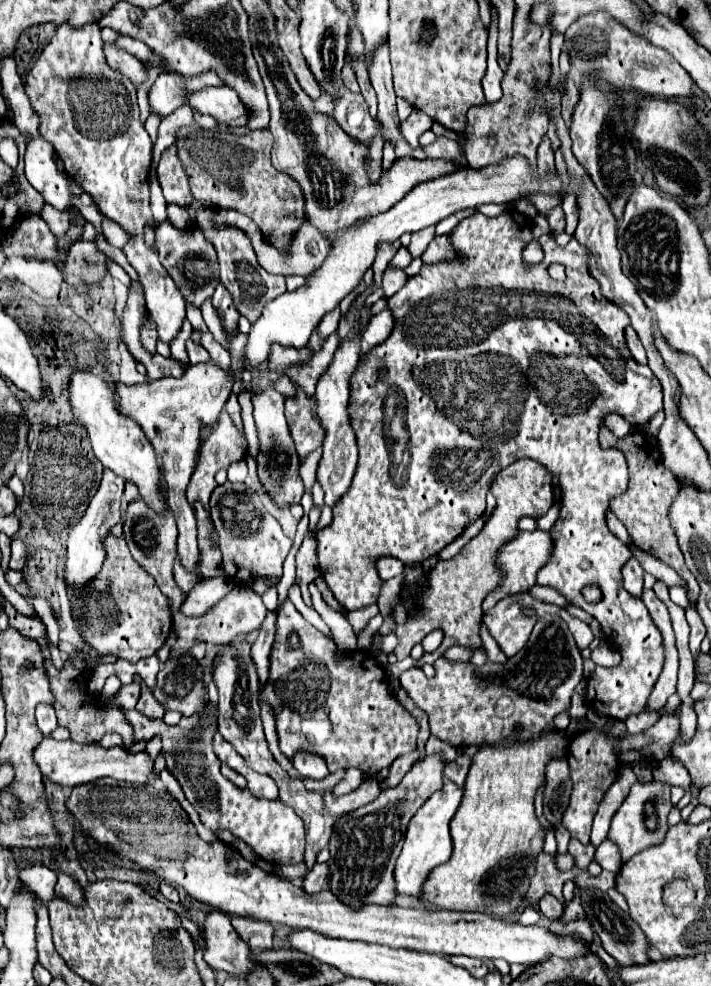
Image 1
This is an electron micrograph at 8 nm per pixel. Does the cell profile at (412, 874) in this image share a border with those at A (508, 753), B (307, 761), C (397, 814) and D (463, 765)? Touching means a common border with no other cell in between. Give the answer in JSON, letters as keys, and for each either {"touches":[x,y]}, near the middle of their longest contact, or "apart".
{"A":{"touches":[451,843]},"B":"apart","C":{"touches":[405,832]},"D":{"touches":[453,782]}}

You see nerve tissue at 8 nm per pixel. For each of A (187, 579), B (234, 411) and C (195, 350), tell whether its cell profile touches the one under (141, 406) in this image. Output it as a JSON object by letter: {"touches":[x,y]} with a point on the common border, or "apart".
{"A":{"touches":[186,569]},"B":{"touches":[226,401]},"C":{"touches":[199,362]}}

